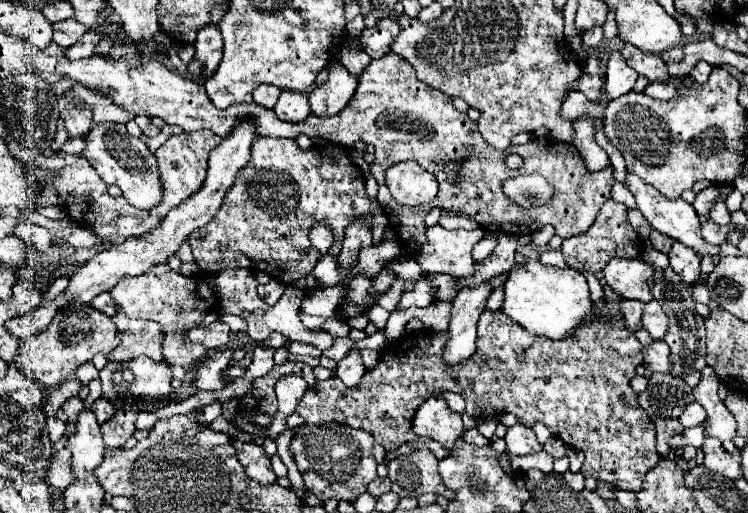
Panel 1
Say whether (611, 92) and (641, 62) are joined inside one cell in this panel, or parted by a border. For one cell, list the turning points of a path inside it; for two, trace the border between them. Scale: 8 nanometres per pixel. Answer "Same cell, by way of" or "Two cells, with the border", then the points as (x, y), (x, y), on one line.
Two cells, with the border (620, 51), (623, 54), (623, 57), (625, 58), (627, 65), (631, 67), (631, 69), (634, 69), (641, 76), (641, 79)

